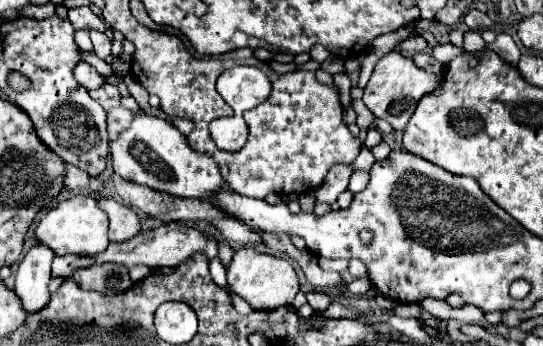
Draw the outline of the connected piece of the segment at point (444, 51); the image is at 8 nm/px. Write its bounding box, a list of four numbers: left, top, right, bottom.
[432,43,466,65]

